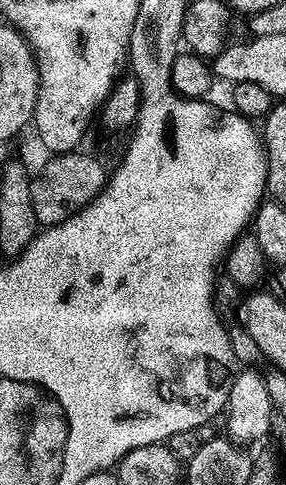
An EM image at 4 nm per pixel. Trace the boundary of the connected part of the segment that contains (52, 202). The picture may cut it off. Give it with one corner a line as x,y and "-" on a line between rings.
82,152
53,154
50,162
41,171
32,175
31,208
35,208
35,216
42,227
54,226
78,214
94,196
103,189
107,181
107,166
97,158

